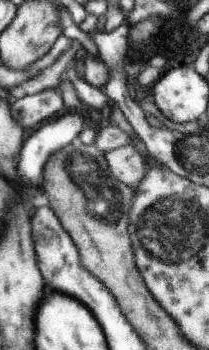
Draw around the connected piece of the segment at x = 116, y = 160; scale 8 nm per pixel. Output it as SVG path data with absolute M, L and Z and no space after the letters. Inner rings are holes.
M129 144L104 152L103 157L109 172L131 189L137 186L147 168L143 156L139 155L135 146Z

